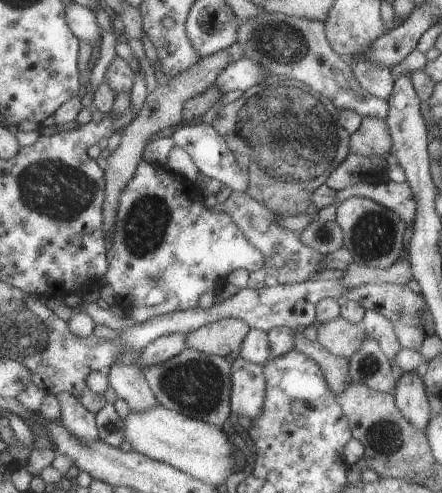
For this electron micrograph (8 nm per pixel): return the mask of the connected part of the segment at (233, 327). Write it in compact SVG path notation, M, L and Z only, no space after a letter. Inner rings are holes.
M224 318L189 333L187 344L207 354L227 357L234 363L241 356L242 344L251 329L243 319Z

